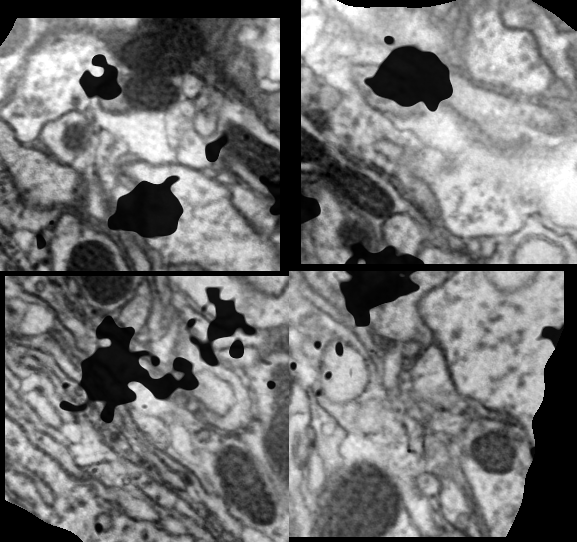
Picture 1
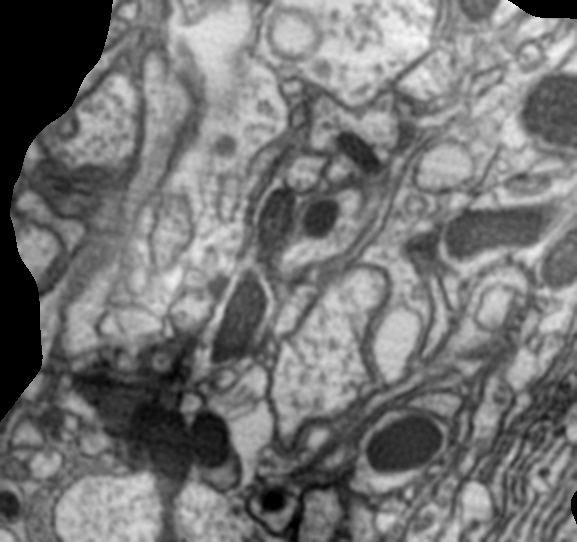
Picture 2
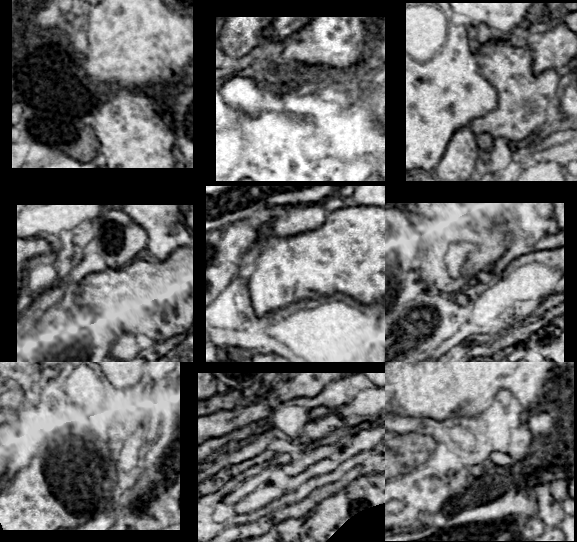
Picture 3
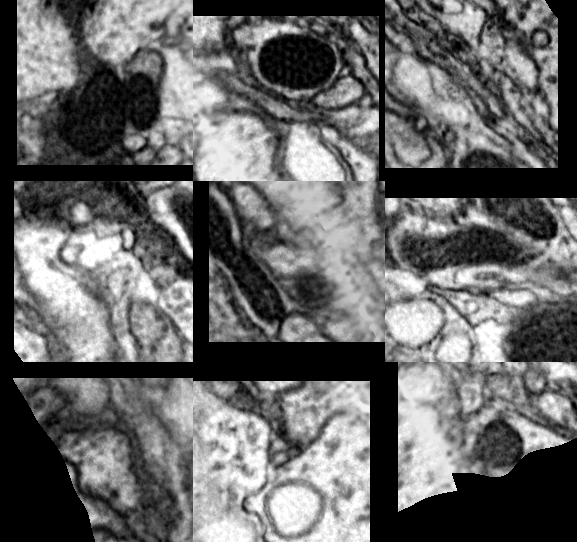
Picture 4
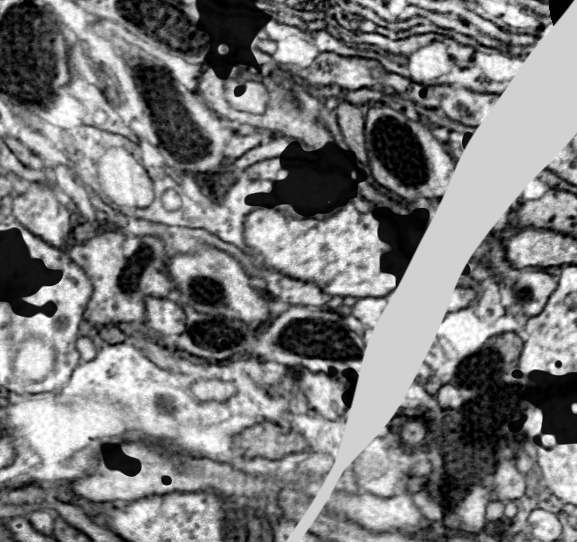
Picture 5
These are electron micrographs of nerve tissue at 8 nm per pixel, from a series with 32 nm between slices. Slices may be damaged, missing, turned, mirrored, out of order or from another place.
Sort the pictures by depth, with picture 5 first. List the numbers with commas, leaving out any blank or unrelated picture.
5, 2, 1, 4, 3

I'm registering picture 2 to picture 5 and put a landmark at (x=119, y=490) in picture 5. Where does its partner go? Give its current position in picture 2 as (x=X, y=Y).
(x=150, y=84)

